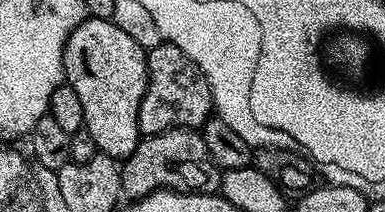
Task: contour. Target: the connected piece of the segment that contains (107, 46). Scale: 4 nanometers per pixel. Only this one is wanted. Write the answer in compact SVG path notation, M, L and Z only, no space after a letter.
M83 19L71 31L62 54L62 73L65 86L76 89L76 97L80 97L80 105L84 108L83 128L92 135L97 150L103 155L124 161L136 149L140 138L138 118L140 117L140 101L146 92L146 52L118 28L112 19Z

